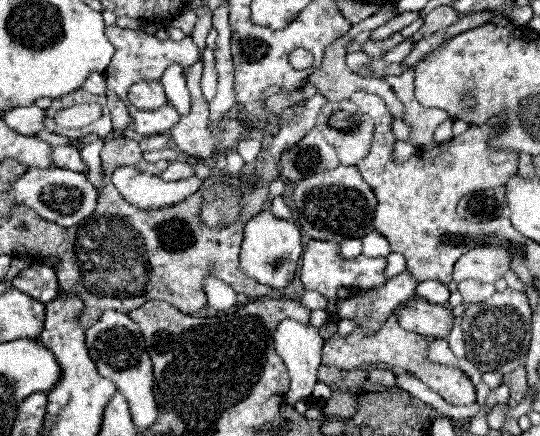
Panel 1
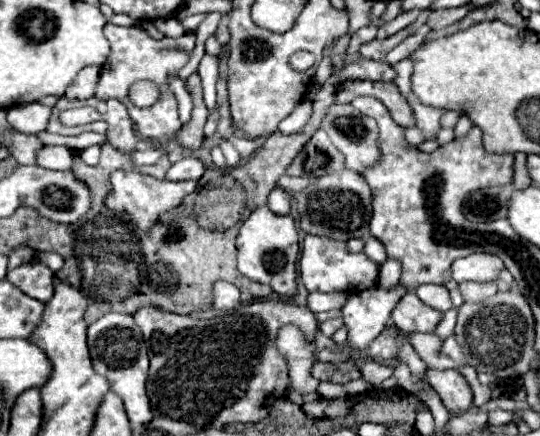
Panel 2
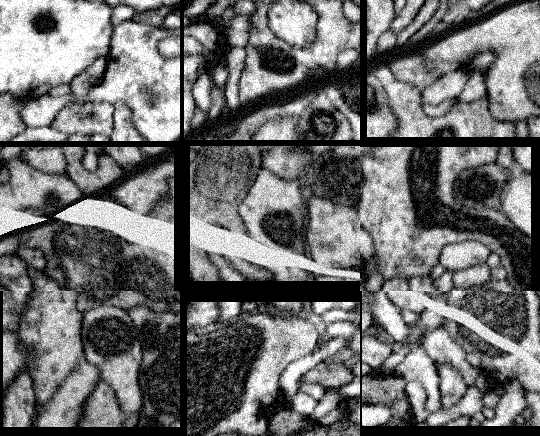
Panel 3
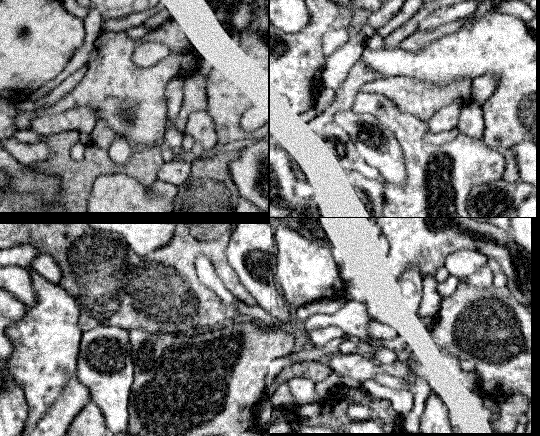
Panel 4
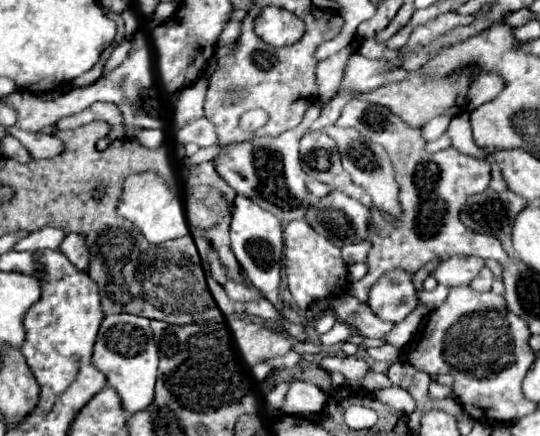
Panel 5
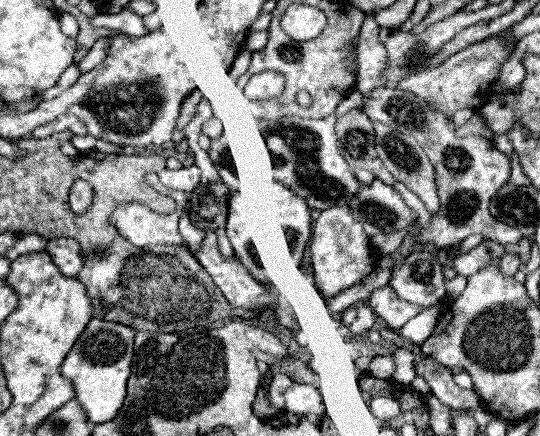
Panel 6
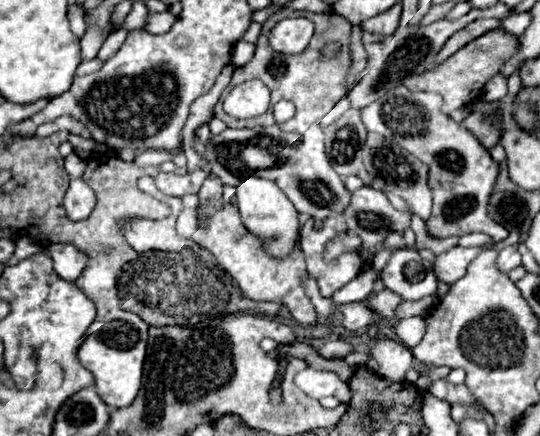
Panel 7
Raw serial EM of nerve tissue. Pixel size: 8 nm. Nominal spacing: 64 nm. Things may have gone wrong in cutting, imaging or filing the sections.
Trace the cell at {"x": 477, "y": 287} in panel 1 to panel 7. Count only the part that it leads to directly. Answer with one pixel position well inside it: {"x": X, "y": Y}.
{"x": 509, "y": 258}

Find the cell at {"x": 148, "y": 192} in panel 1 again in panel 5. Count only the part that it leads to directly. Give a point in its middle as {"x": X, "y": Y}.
{"x": 147, "y": 201}

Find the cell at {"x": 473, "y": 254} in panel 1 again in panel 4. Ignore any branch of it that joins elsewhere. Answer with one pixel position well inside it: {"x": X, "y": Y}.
{"x": 462, "y": 264}

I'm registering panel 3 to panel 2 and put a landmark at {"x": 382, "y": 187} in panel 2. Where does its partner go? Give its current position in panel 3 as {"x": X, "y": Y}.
{"x": 371, "y": 163}

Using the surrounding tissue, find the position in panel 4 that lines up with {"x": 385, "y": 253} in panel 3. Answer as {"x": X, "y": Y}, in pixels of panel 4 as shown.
{"x": 400, "y": 254}

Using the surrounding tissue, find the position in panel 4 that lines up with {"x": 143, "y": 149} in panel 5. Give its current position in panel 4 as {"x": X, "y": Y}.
{"x": 110, "y": 156}

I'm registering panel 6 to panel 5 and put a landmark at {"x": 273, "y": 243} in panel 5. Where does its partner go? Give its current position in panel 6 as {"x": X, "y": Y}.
{"x": 300, "y": 232}

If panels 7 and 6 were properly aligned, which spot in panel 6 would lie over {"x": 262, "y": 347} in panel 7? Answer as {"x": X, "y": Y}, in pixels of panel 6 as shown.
{"x": 247, "y": 358}

